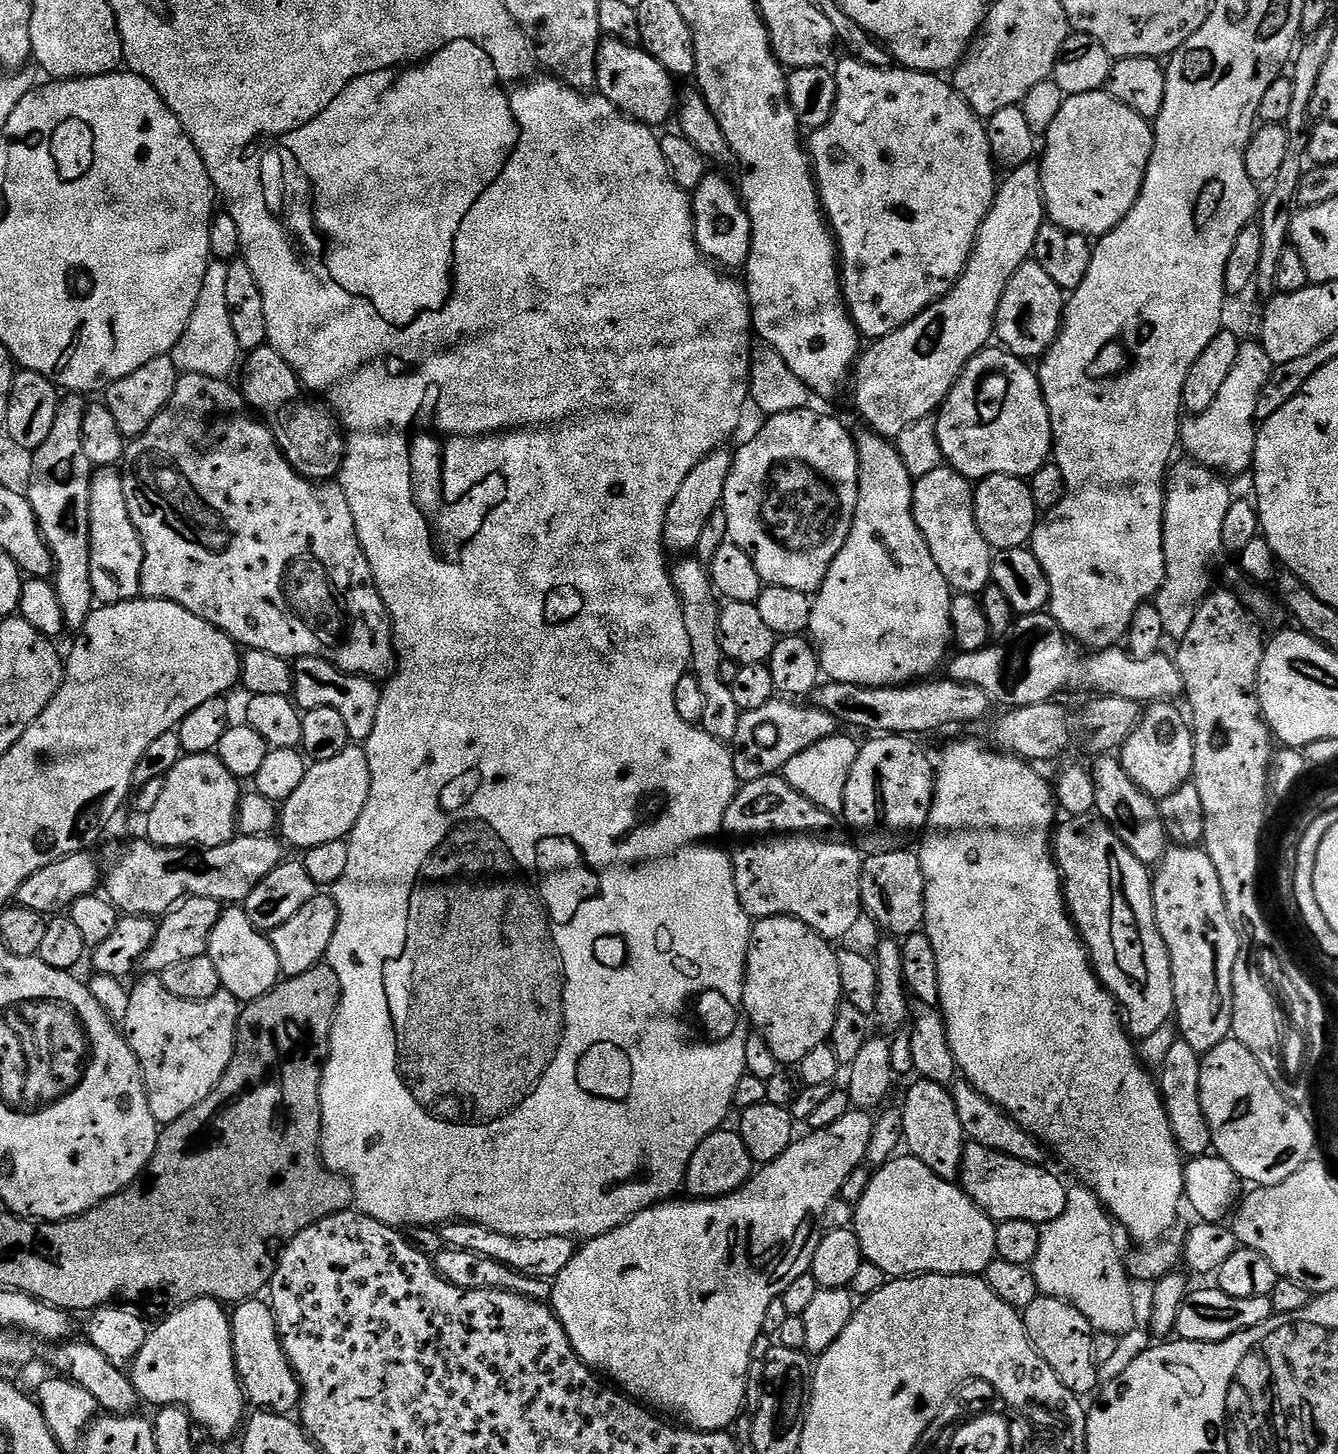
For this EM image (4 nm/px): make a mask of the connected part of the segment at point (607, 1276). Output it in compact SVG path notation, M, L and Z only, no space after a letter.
M849 1110L842 1118L838 1118L838 1122L834 1122L834 1126L809 1131L807 1133L809 1136L805 1140L793 1139L792 1145L776 1161L763 1165L752 1179L744 1183L739 1192L732 1192L728 1196L717 1196L715 1200L688 1198L685 1199L685 1204L680 1198L672 1198L642 1210L622 1226L587 1241L577 1250L574 1258L570 1258L566 1270L562 1270L562 1274L558 1274L552 1281L550 1299L550 1307L560 1319L560 1324L580 1361L592 1369L593 1373L601 1377L609 1376L617 1384L613 1385L623 1395L637 1402L643 1401L653 1409L661 1408L661 1410L656 1409L661 1413L669 1412L670 1415L677 1416L680 1419L677 1421L681 1425L698 1432L723 1432L731 1429L733 1427L731 1424L739 1418L740 1411L746 1408L744 1395L748 1385L748 1367L752 1361L750 1350L754 1350L761 1343L760 1336L762 1337L764 1332L766 1309L770 1307L770 1302L779 1300L786 1286L794 1282L794 1278L809 1275L814 1250L818 1243L816 1224L818 1228L818 1221L826 1206L830 1206L830 1202L839 1197L846 1178L850 1178L852 1171L865 1163L870 1146L872 1122L873 1117L867 1111Z

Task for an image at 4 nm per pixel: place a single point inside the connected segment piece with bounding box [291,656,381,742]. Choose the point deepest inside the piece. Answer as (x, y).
(315, 683)

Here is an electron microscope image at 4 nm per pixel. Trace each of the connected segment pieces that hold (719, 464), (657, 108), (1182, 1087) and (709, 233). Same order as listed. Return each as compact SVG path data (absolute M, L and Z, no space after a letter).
M714 451L702 462L698 462L698 466L690 470L690 474L686 474L686 482L682 482L674 502L670 502L670 510L666 510L664 546L669 553L688 554L698 546L698 538L702 534L702 529L706 527L710 514L714 514L721 507L726 490L726 478L730 478L732 458L731 451Z
M601 39L596 51L596 87L595 91L599 95L607 98L610 103L624 115L639 120L641 124L657 126L664 124L668 119L673 119L678 108L678 87L677 81L668 75L668 71L660 65L655 58L644 51L643 47L635 44L627 44L621 40Z
M1177 1038L1174 1046L1168 1051L1166 1060L1158 1067L1160 1097L1164 1100L1164 1109L1170 1118L1176 1144L1180 1147L1181 1153L1188 1158L1206 1156L1213 1151L1212 1131L1202 1110L1200 1097L1201 1059L1201 1053L1196 1052L1194 1046L1190 1046L1190 1042Z
M709 174L702 178L702 182L690 195L694 234L701 254L721 269L743 269L752 249L752 223L737 185L733 181L731 184L724 176Z

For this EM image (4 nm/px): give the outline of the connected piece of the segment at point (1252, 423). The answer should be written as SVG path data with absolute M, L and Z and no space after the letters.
M1245 339L1241 343L1238 362L1234 362L1234 370L1230 370L1230 378L1226 378L1210 410L1197 416L1188 416L1181 423L1179 443L1189 452L1187 455L1193 461L1228 478L1240 476L1252 468L1258 431L1258 394L1262 394L1273 367L1270 354L1266 354L1264 347L1255 339Z

